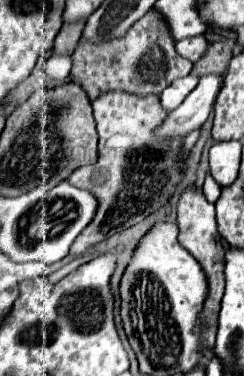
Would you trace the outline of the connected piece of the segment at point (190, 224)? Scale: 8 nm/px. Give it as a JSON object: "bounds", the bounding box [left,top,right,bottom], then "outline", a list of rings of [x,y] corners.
{"bounds":[177,188,225,346],"outline":[[[189,188],[179,198],[177,224],[179,224],[179,244],[195,256],[195,260],[203,266],[205,274],[209,276],[209,300],[205,304],[205,312],[201,314],[201,322],[207,324],[207,328],[203,330],[205,346],[213,346],[213,340],[217,334],[217,312],[219,312],[219,304],[221,304],[221,296],[223,296],[223,288],[225,288],[225,274],[223,274],[225,248],[223,248],[223,242],[219,240],[219,234],[217,234],[215,206],[205,200],[203,192],[199,192],[197,188]]]}

